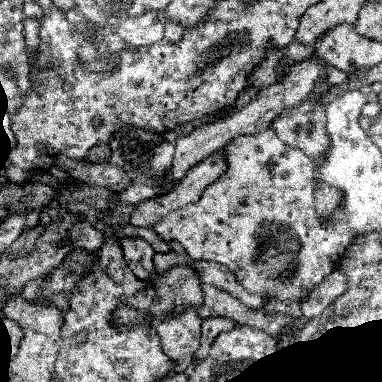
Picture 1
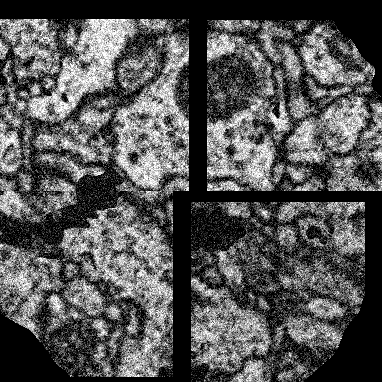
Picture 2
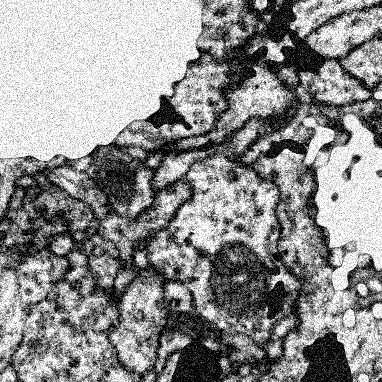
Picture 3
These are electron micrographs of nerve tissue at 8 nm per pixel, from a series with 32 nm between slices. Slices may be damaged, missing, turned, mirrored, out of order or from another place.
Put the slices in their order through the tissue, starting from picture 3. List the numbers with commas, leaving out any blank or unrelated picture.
3, 2, 1

